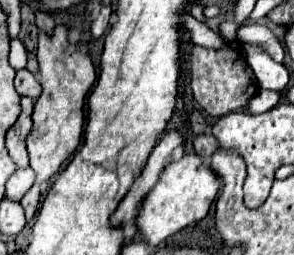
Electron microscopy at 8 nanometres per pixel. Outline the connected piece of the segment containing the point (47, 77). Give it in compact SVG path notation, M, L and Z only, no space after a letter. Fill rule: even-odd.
M56 26L52 36L40 32L38 64L40 64L42 94L34 104L34 114L32 114L34 126L26 136L30 168L36 172L36 182L34 188L26 192L26 196L20 200L26 210L26 220L32 220L38 210L40 186L46 184L62 168L62 164L76 152L84 126L84 100L96 80L96 72L90 62L90 56L80 54L76 46L66 48L66 44L68 44L68 28L64 26Z

